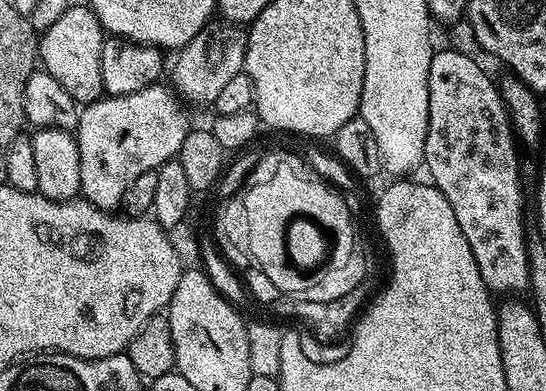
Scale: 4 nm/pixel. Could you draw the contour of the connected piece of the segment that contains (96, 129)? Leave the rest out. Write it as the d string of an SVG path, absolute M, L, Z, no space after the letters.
M166 83L150 84L145 90L133 90L133 94L120 96L104 95L92 104L78 109L78 120L73 129L77 150L81 158L82 199L104 210L115 210L122 205L125 190L141 174L156 171L162 164L178 157L185 138L193 130L193 123L187 117L184 101Z

